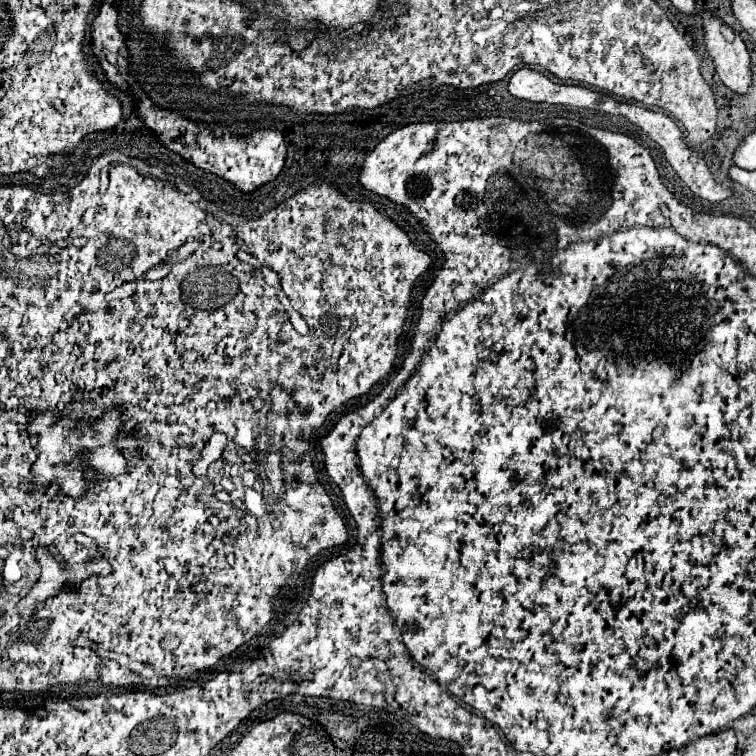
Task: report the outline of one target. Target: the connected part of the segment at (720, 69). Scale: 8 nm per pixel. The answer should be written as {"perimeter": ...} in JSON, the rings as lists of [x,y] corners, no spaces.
{"perimeter":[[[709,10],[701,12],[705,46],[709,56],[715,62],[715,70],[721,82],[733,92],[745,94],[751,86],[751,70],[749,70],[749,52],[741,36],[729,28],[719,16]]]}

